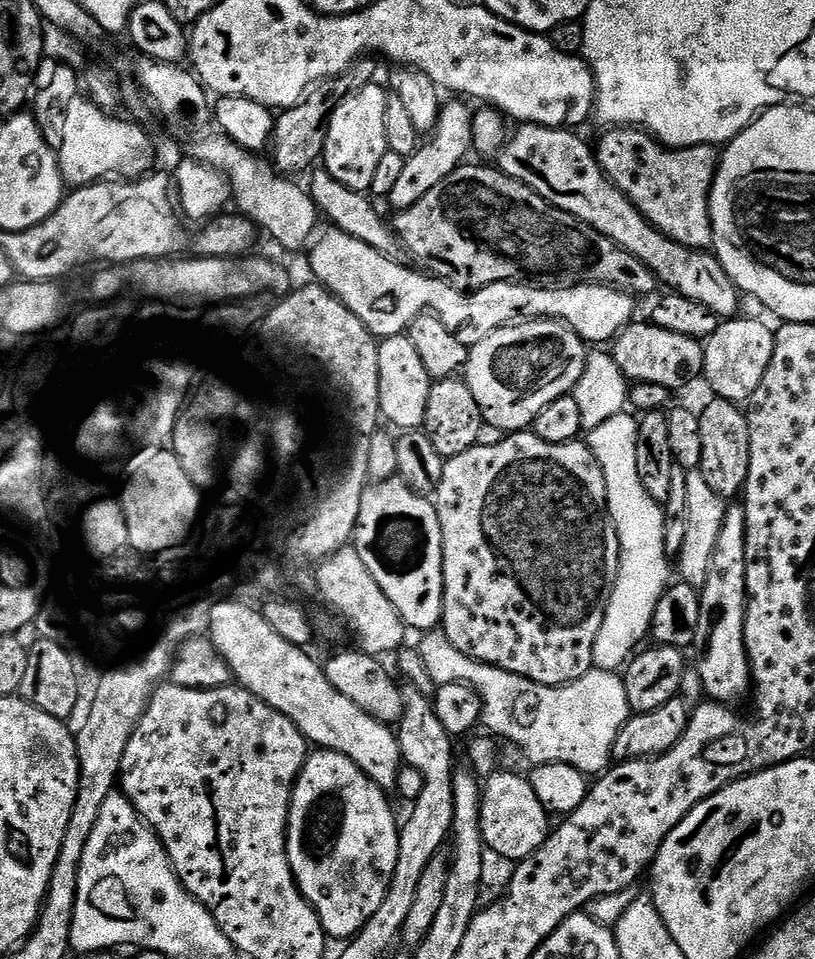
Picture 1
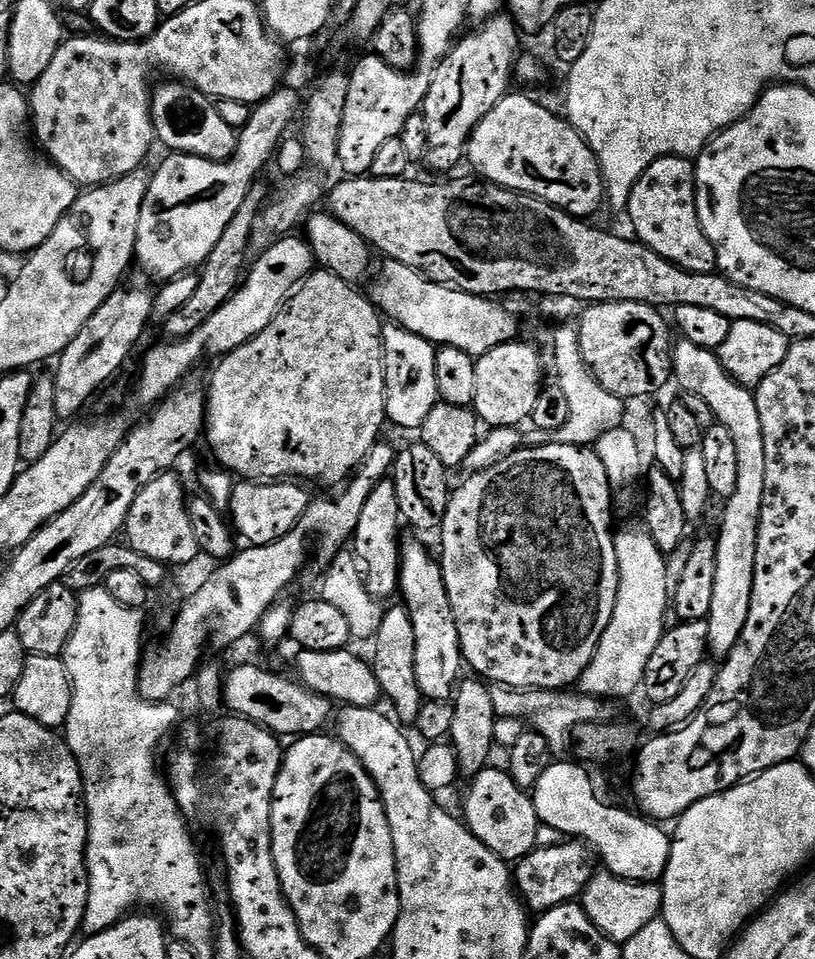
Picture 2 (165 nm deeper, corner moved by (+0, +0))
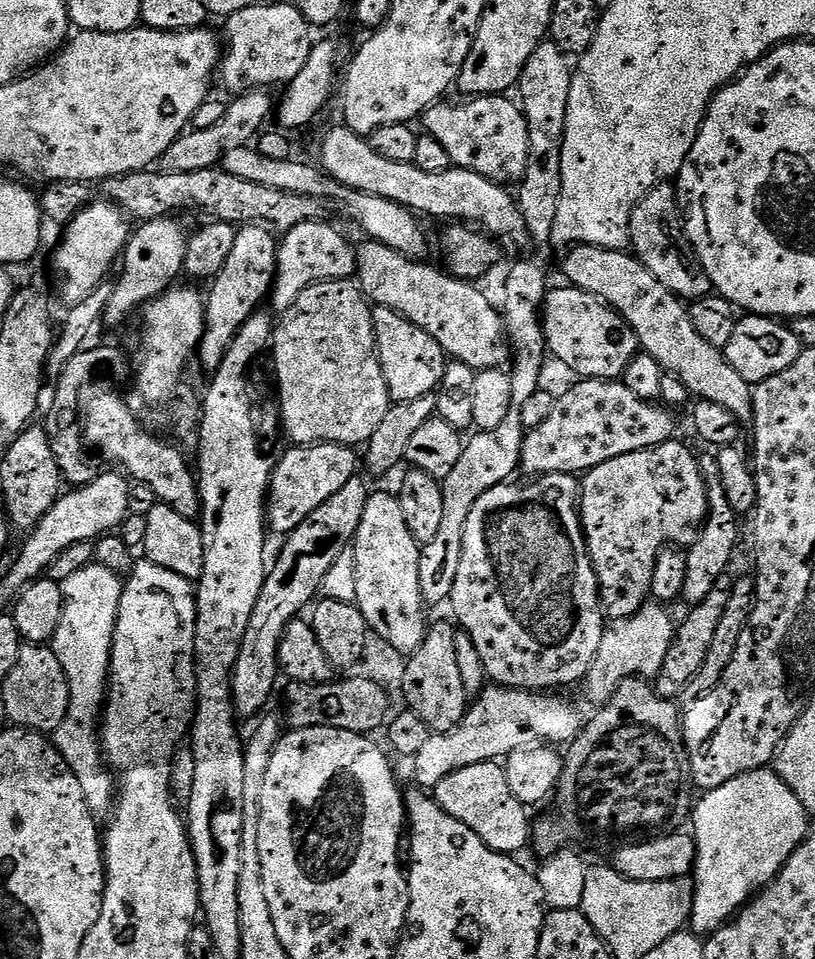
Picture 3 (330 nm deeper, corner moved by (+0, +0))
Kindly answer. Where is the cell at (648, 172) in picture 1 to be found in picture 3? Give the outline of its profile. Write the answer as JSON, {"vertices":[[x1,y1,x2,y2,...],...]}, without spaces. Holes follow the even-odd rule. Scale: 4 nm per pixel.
{"vertices":[[665,182,651,188,633,210,628,225,632,235,631,247,636,247,636,259,650,270,650,274,654,274,654,278,658,278,658,282,662,282,662,286,685,302,700,300,713,291,710,278,688,240,686,216,675,183]]}

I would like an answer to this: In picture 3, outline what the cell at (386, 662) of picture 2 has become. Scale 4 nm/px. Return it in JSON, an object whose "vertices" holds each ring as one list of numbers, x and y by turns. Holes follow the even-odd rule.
{"vertices":[[511,404,510,414,494,430,477,431,475,437,465,443,462,457,445,480,441,481,443,490,442,522,438,535,420,550,420,585,425,605,440,604,449,599,454,590,454,578,458,578,458,562,462,562,462,534,466,534,466,518,474,502,488,489,509,481,519,469,521,450,524,445,526,429,521,420,525,404]]}

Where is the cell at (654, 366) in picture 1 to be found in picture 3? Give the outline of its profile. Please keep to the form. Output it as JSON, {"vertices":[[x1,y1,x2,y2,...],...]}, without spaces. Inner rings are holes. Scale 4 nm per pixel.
{"vertices":[[553,287,542,311,547,351,557,356,577,377,585,380,620,380,641,351,632,327,604,300,581,288]]}

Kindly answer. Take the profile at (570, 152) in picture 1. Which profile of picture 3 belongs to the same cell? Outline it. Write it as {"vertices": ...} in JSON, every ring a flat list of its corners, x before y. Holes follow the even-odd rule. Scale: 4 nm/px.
{"vertices":[[504,94,477,96,457,108,449,102,437,102,422,117,423,131,442,142,455,167,482,174,495,184,515,185,527,170,528,128,521,105,508,99,512,98]]}

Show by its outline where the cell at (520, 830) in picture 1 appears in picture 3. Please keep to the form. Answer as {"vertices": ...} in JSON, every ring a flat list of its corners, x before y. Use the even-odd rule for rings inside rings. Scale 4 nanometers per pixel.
{"vertices":[[499,763,475,764,466,766,438,782,434,790,434,799,446,814,450,814,458,822,470,826,478,838,490,850,505,854,520,854,530,844,530,819,529,809,514,798,509,783,506,782,506,774]]}

